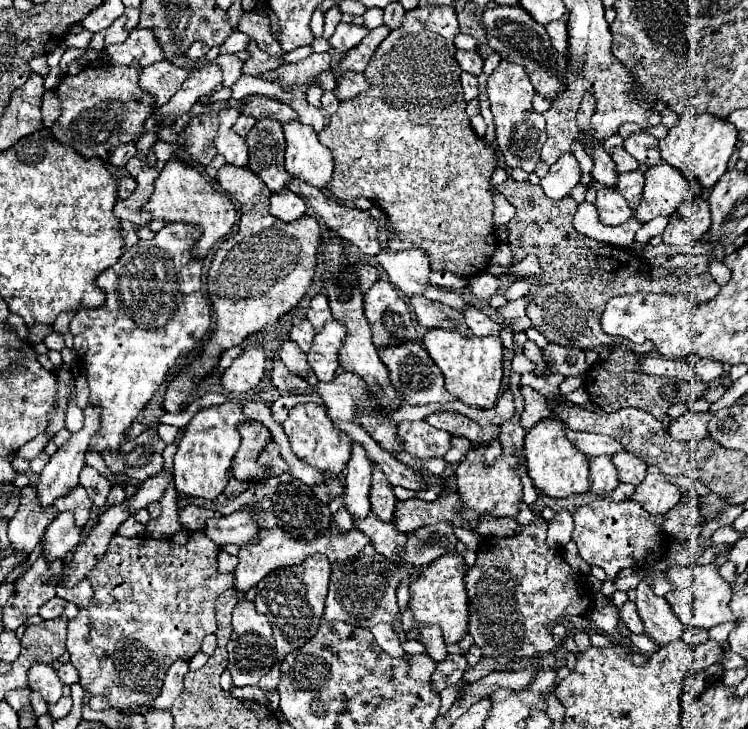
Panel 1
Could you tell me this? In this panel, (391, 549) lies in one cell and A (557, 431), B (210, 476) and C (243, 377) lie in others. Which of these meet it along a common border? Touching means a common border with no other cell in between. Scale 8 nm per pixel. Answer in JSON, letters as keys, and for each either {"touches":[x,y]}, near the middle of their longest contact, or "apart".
{"A":"apart","B":"apart","C":"apart"}

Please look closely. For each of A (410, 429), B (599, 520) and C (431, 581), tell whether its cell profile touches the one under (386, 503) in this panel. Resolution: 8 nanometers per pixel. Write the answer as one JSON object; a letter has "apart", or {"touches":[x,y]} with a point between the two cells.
{"A":"apart","B":"apart","C":"apart"}

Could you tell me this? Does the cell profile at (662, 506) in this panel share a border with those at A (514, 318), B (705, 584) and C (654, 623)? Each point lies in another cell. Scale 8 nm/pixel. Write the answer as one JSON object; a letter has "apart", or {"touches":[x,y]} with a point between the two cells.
{"A":"apart","B":"apart","C":"apart"}

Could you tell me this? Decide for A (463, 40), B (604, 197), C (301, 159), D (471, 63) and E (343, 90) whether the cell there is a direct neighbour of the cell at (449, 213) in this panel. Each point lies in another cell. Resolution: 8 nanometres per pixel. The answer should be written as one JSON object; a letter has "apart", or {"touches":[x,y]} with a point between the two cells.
{"A":{"touches":[453,40]},"B":"apart","C":{"touches":[331,156]},"D":{"touches":[458,62]},"E":{"touches":[361,91]}}

